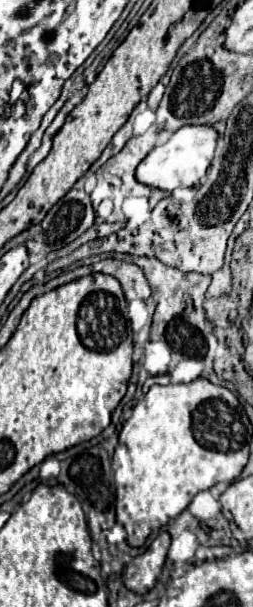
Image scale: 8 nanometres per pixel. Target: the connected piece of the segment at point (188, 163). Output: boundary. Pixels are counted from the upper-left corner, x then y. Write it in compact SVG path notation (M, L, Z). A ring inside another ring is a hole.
M208 125L180 127L166 143L156 145L142 159L142 163L136 167L136 181L162 191L174 191L176 187L194 187L206 175L206 169L216 149L216 141L218 141L218 133Z

